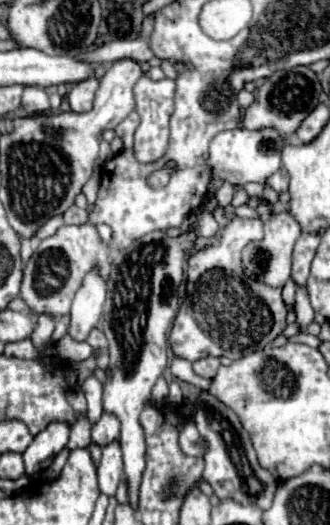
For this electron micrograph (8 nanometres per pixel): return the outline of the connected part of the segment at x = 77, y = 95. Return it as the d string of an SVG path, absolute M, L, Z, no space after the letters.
M88 78L84 82L74 84L70 94L68 94L68 104L70 104L72 112L88 112L88 110L92 110L96 90L98 90L98 80L96 78Z

